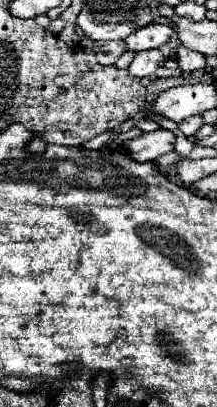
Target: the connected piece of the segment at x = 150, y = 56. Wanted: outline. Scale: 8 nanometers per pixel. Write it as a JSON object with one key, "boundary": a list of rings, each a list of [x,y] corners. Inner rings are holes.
{"boundary":[[[143,50],[143,52],[137,52],[137,56],[133,58],[131,66],[129,66],[129,72],[133,76],[151,76],[157,68],[163,68],[165,64],[165,56],[161,54],[161,50]]]}

